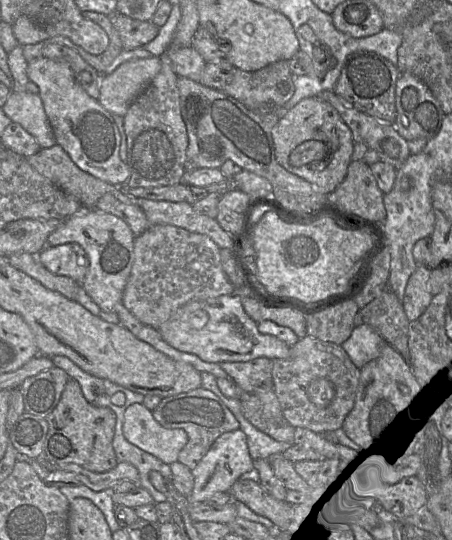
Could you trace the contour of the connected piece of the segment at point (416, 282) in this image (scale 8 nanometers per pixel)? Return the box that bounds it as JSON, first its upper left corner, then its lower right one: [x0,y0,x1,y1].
[402,264,433,322]

